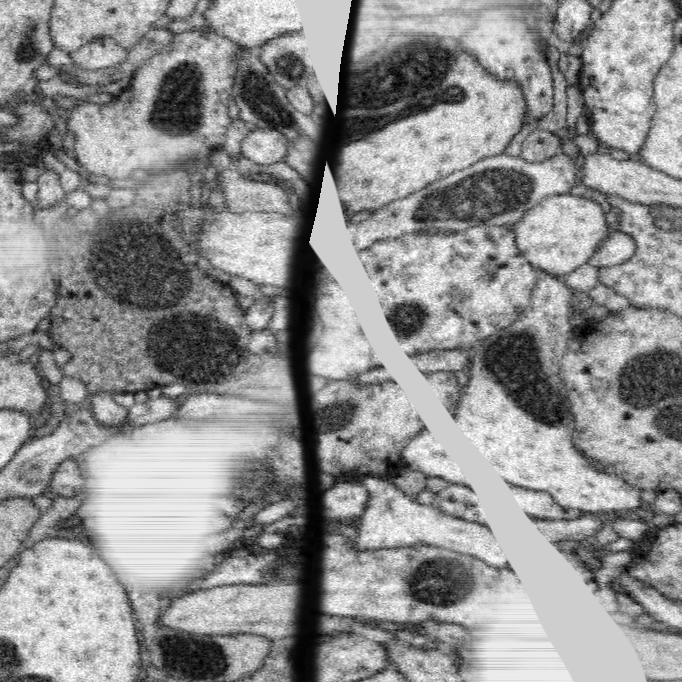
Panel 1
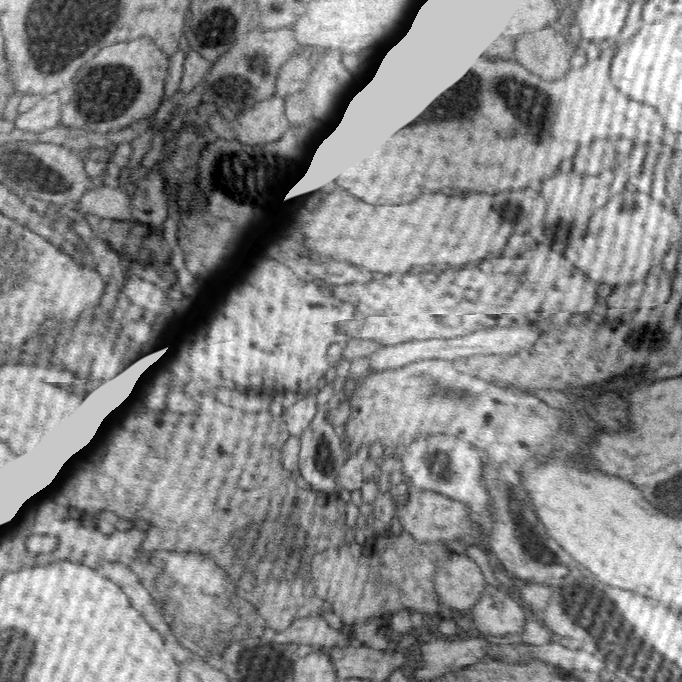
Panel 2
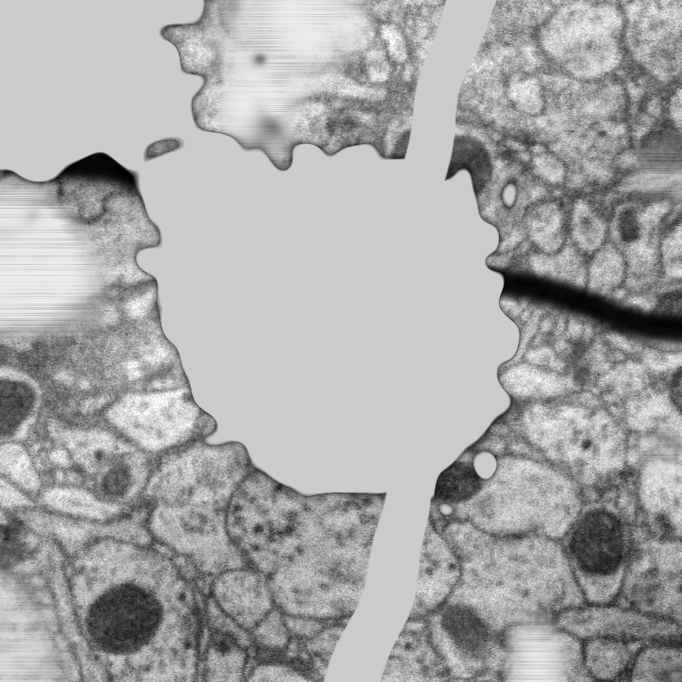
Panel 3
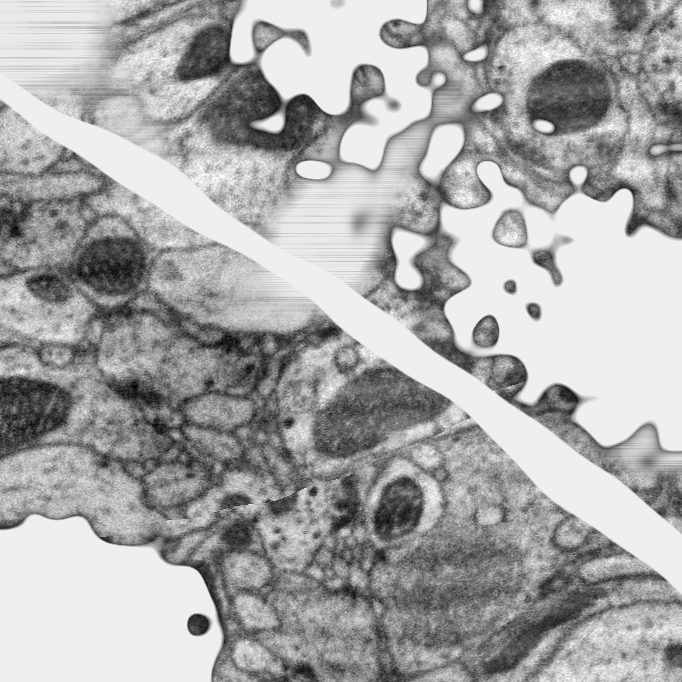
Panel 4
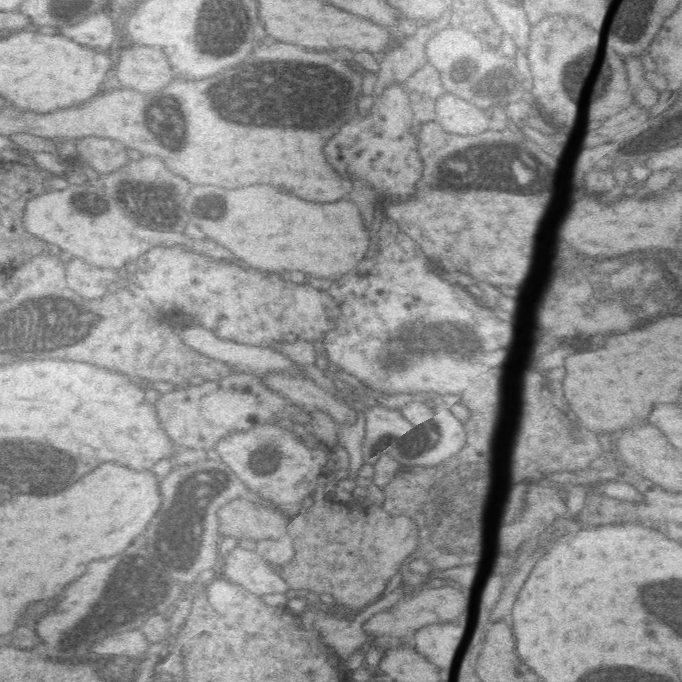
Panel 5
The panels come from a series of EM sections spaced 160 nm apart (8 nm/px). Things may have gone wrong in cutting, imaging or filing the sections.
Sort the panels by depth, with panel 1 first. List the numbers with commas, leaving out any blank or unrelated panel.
1, 2, 5, 4, 3

